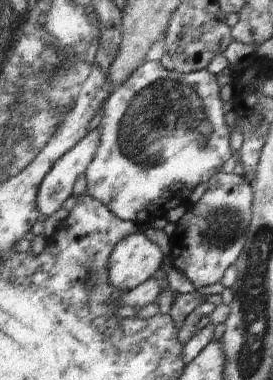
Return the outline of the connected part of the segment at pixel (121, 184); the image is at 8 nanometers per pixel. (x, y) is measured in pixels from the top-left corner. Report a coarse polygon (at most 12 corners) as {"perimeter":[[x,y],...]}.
{"perimeter":[[141,63],[85,177],[150,224],[236,157],[215,74]]}

